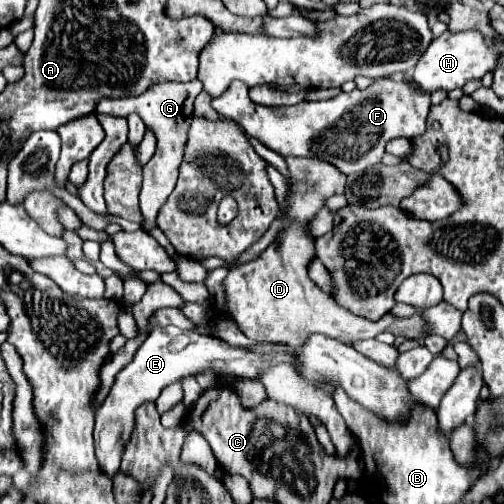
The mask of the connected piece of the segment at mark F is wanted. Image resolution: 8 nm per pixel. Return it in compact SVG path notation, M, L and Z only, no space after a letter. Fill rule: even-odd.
M377 79L371 87L367 87L363 91L355 89L351 93L339 93L335 99L329 99L329 101L309 101L309 103L297 103L291 107L279 107L283 115L277 115L275 107L253 103L249 99L249 87L241 81L231 83L229 89L221 97L213 99L213 109L221 117L239 123L251 137L259 139L271 151L275 151L283 157L287 157L287 155L317 157L317 159L337 165L337 169L341 169L345 175L359 173L359 171L365 171L365 169L381 163L381 157L385 153L385 145L389 139L393 139L393 137L409 137L411 139L411 137L419 137L421 133L425 133L429 107L431 107L431 103L429 103L427 93L421 93L417 87L409 85L407 81L395 83L391 79Z

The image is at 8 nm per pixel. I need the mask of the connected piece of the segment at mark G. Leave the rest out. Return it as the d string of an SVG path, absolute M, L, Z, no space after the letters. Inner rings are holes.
M189 81L189 83L159 83L151 85L145 93L137 97L119 97L119 99L101 99L97 101L97 113L111 113L119 117L127 117L129 113L139 113L141 119L149 129L153 129L157 137L157 151L151 157L151 161L143 167L143 187L139 193L141 201L141 213L145 217L143 229L155 227L155 217L159 209L165 205L167 197L175 189L177 181L177 169L181 165L183 157L183 147L187 141L187 129L189 129L189 119L193 111L193 101L201 93L201 81Z

